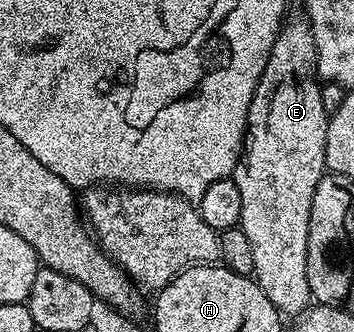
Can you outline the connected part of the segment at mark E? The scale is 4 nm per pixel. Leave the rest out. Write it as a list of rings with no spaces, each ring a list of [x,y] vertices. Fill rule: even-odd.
[[[304,16],[292,18],[282,25],[275,48],[271,48],[267,68],[263,68],[263,76],[255,88],[241,157],[237,159],[237,167],[233,169],[231,177],[243,200],[240,227],[251,244],[255,259],[252,277],[278,312],[285,316],[300,316],[311,305],[307,284],[307,232],[311,220],[311,199],[315,196],[315,188],[319,188],[319,180],[327,173],[325,149],[330,115],[323,108],[322,83],[315,73],[317,49],[309,20]]]

